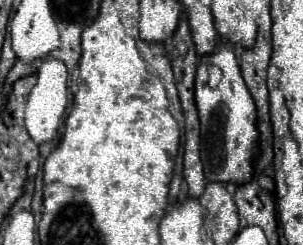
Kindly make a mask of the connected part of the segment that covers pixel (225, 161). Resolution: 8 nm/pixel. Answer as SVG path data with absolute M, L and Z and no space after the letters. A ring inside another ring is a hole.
M221 42L215 52L203 54L199 58L199 64L201 66L197 68L195 78L195 104L201 122L201 160L205 172L211 172L219 182L243 184L251 178L251 160L257 154L259 132L255 126L255 102L243 82L237 56L233 54L233 46L229 42ZM207 62L219 66L223 72L223 78L215 88L207 84Z

